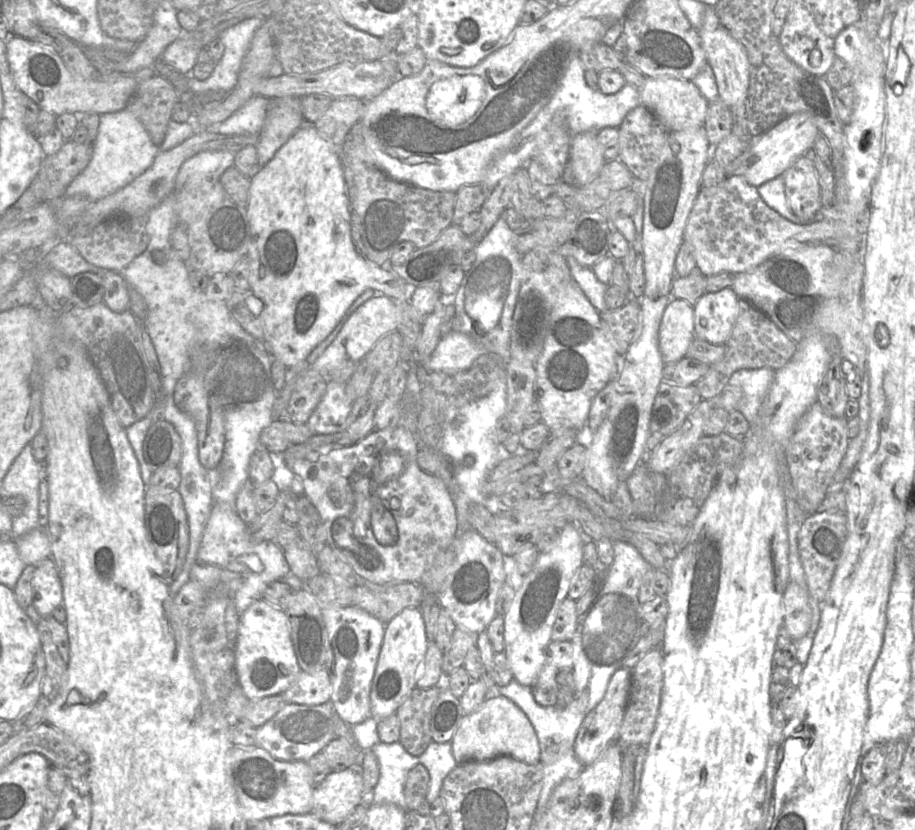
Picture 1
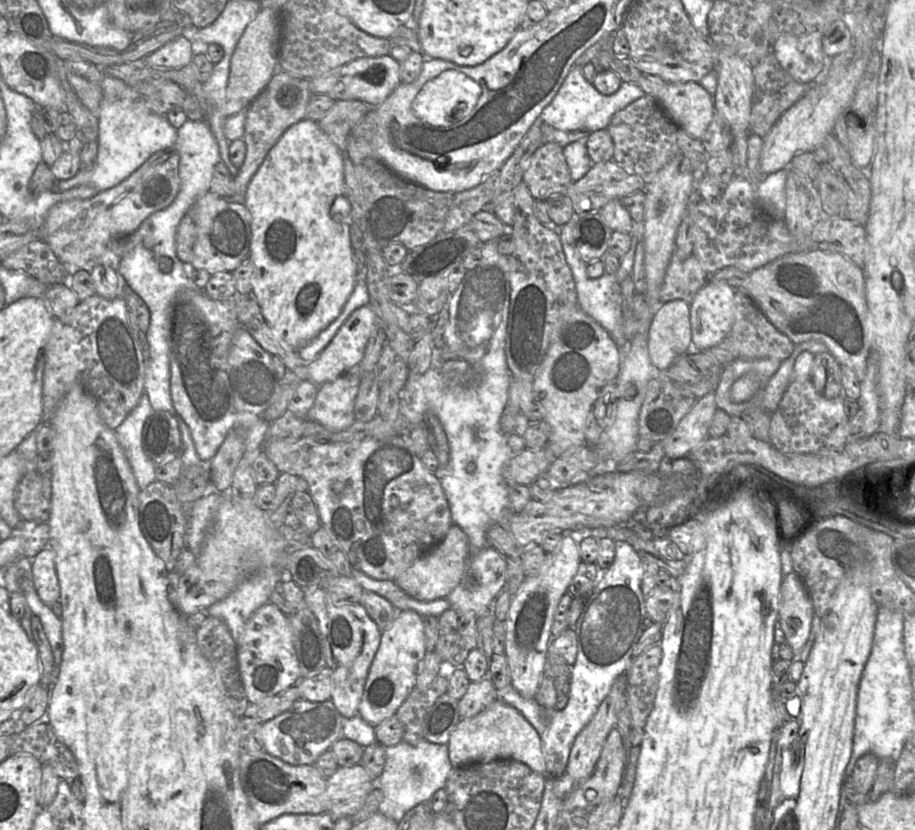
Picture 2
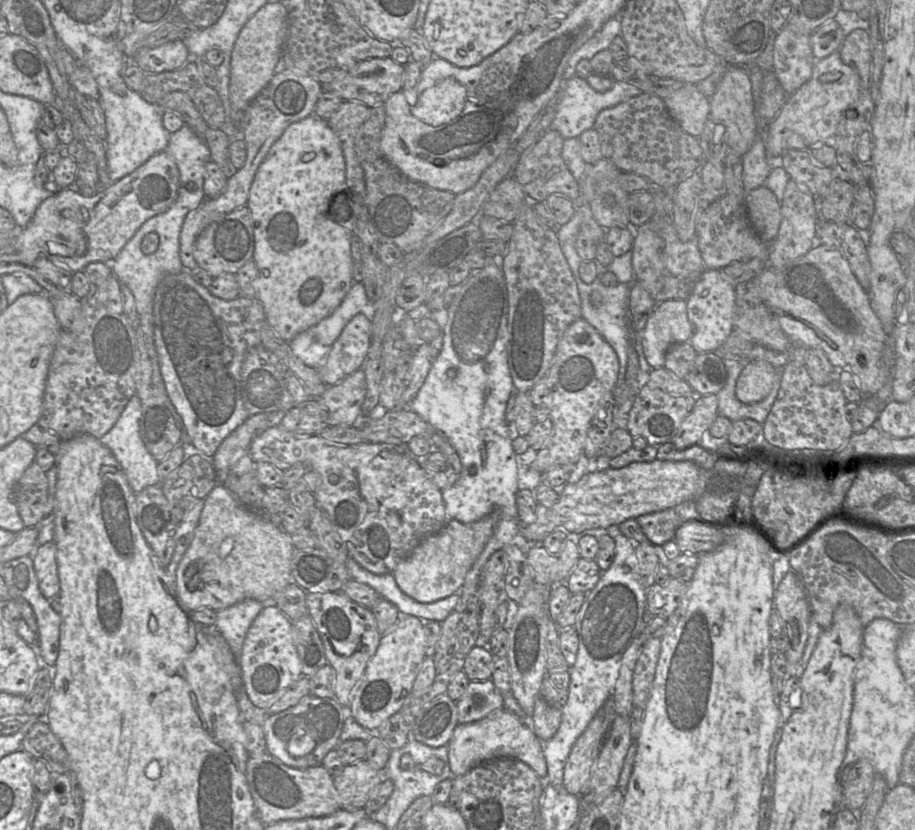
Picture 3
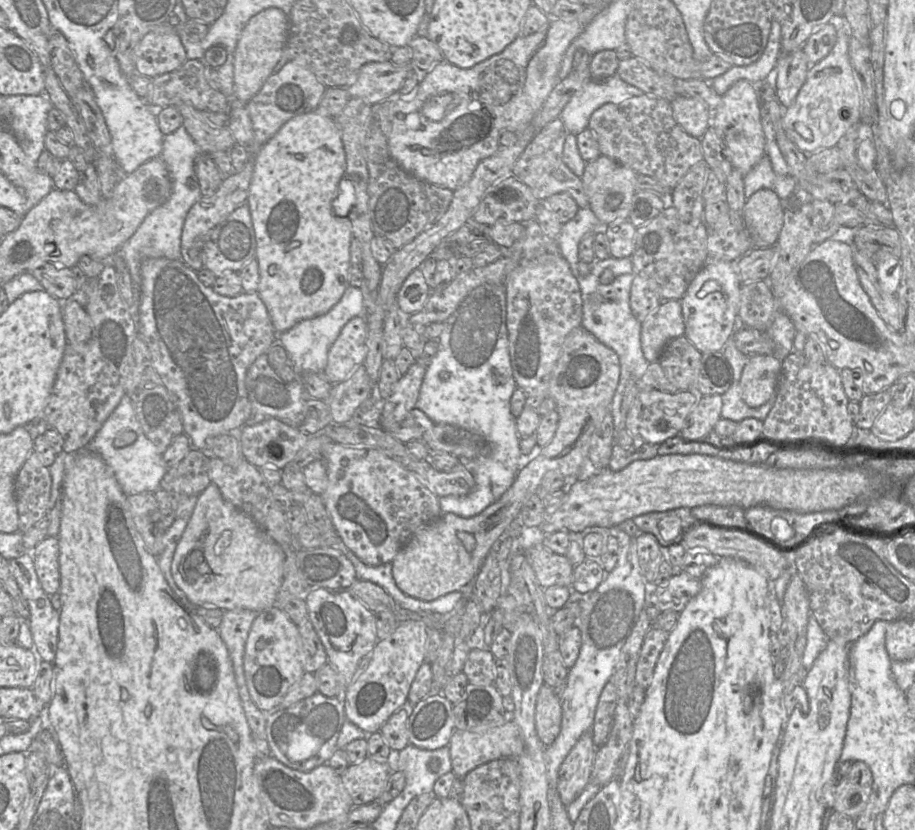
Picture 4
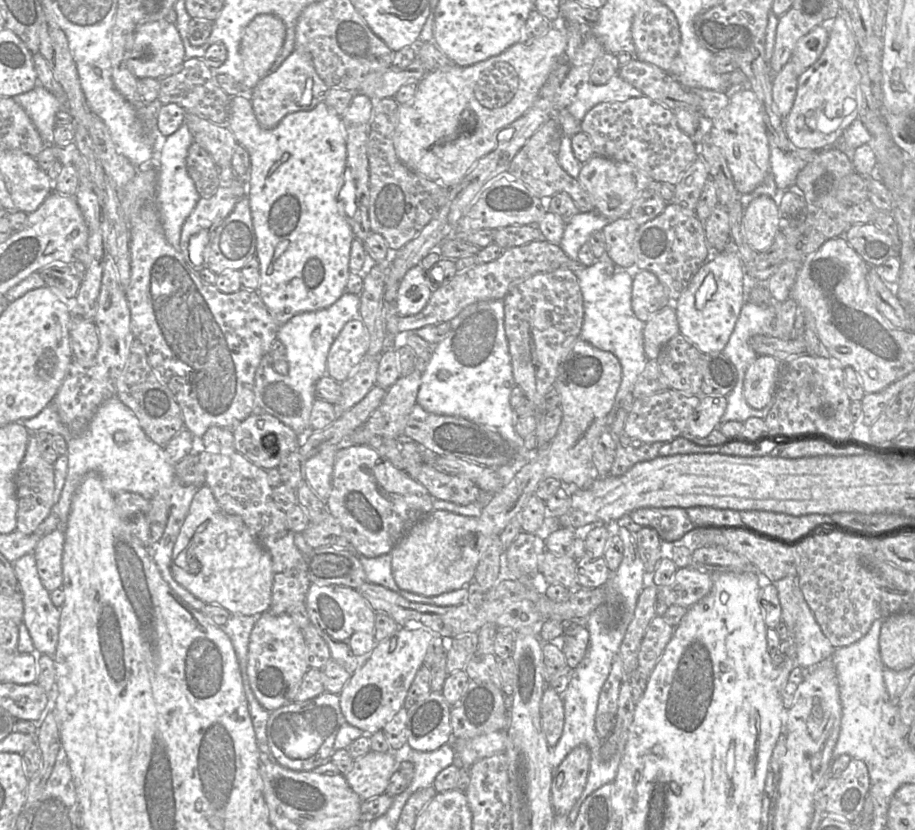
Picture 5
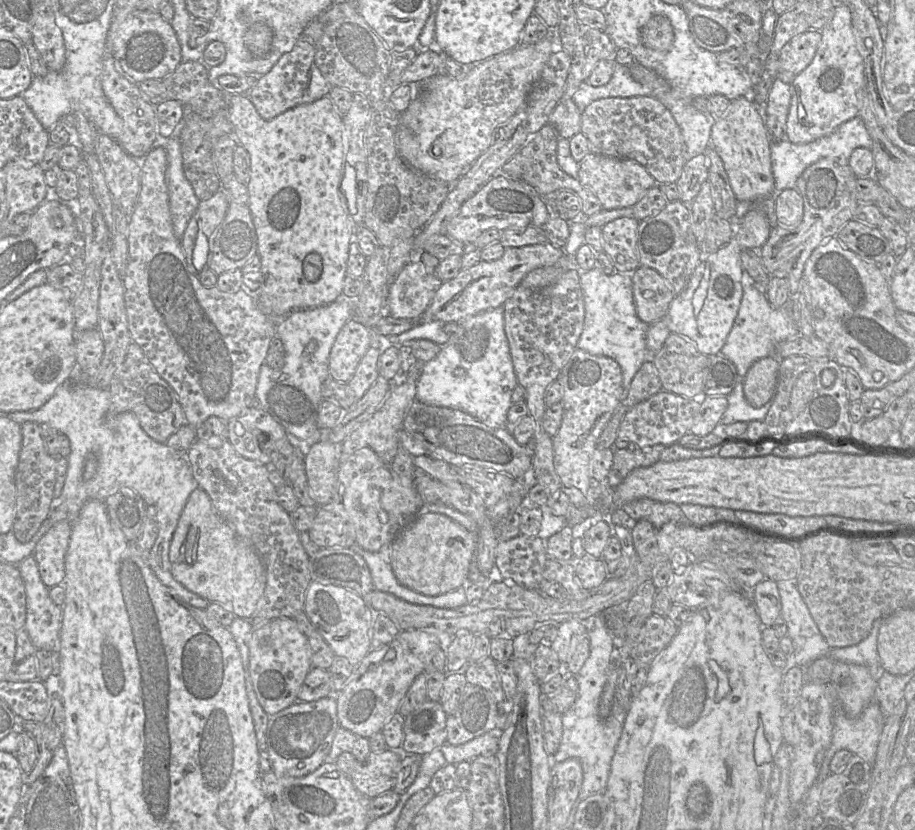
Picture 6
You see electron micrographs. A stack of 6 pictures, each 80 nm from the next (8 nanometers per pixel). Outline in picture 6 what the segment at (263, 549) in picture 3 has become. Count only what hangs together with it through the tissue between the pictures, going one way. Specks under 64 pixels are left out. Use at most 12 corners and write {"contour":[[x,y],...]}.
{"contour":[[202,488],[170,545],[172,575],[235,617],[266,571]]}

